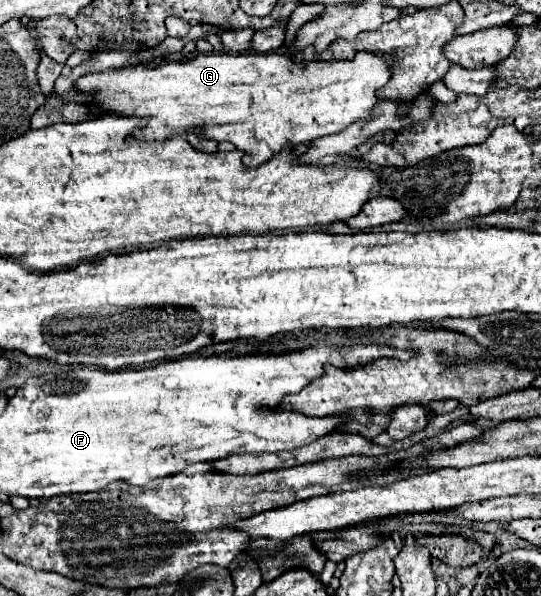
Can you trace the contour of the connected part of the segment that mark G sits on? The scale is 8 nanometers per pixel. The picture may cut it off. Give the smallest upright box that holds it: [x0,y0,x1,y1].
[77,51,397,167]

